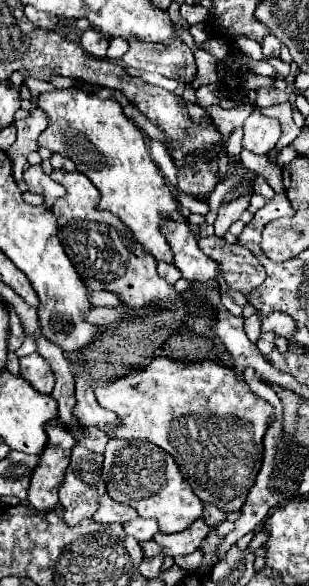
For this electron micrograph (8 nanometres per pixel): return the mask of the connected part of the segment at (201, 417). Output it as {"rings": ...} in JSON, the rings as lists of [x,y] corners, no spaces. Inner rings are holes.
{"rings":[[[155,357],[141,371],[123,375],[113,383],[109,383],[107,387],[95,387],[95,397],[101,407],[113,411],[121,421],[119,425],[99,425],[99,429],[107,437],[145,439],[159,445],[177,461],[181,475],[201,501],[209,501],[229,513],[243,507],[247,493],[253,487],[261,467],[263,457],[261,441],[275,409],[265,399],[257,397],[233,367],[225,367],[209,359],[181,367],[181,361]],[[179,417],[181,427],[171,427],[171,423]]]}

